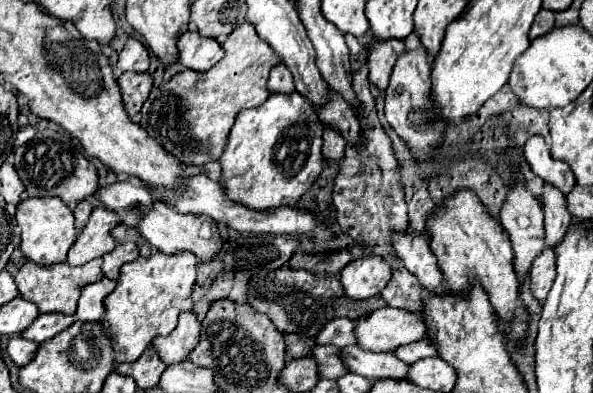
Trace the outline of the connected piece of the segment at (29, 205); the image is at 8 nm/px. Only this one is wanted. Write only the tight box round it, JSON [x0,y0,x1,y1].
[16,198,76,266]

